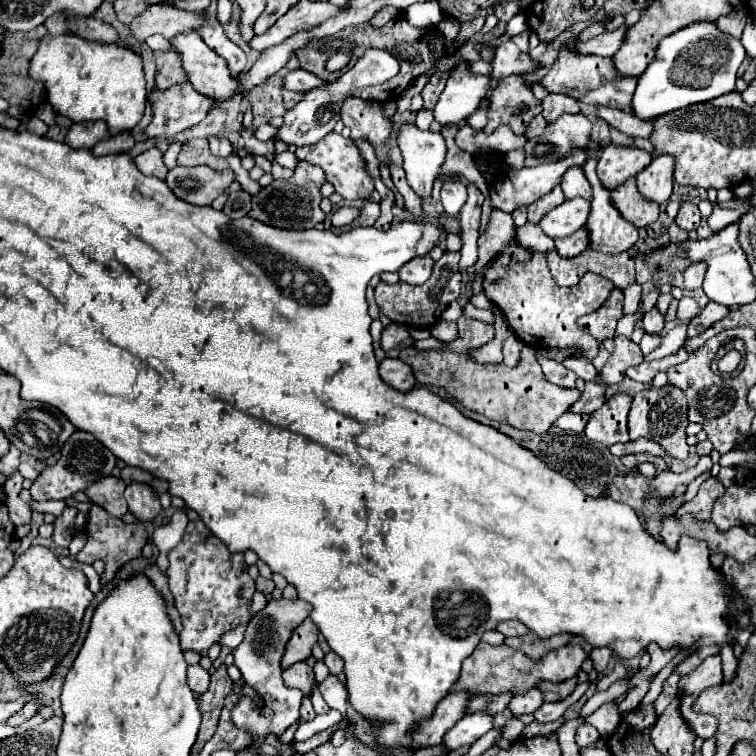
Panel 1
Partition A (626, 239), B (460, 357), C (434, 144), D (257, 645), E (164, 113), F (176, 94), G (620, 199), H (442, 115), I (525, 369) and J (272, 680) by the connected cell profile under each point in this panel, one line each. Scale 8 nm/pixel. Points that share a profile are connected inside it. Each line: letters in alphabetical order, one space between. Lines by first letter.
A
B I
C
D J
E F
G
H

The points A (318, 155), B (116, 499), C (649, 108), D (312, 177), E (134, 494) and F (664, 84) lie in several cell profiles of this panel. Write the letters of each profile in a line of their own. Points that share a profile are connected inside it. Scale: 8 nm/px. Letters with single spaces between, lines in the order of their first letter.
A
B
C F
D
E

